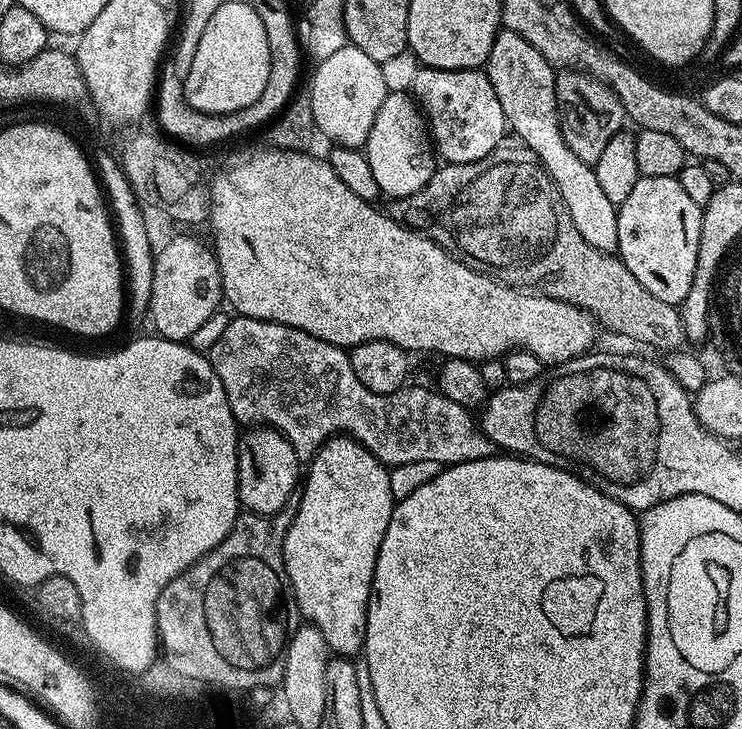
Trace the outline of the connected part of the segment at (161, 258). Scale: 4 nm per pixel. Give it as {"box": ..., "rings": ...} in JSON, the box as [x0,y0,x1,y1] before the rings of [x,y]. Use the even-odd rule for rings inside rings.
{"box":[147,234,224,342],"rings":[[[176,234],[162,252],[155,255],[147,315],[150,324],[156,327],[153,329],[167,340],[187,342],[194,330],[221,307],[224,287],[220,281],[220,267],[215,251],[205,241],[204,244],[192,236]]]}

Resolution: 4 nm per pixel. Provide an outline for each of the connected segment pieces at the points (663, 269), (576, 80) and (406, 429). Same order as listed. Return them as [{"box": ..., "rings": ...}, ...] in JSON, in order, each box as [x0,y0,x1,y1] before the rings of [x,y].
[{"box":[618,176,702,306],"rings":[[[641,176],[626,202],[618,205],[618,246],[620,261],[662,302],[679,306],[690,294],[698,266],[699,230],[702,227],[701,205],[690,199],[675,176]]]},{"box":[556,70,626,166],"rings":[[[560,70],[556,74],[556,105],[560,107],[560,129],[566,142],[582,162],[595,166],[606,150],[606,142],[626,124],[624,107],[608,85],[583,70]]]},{"box":[210,314,494,466],"rings":[[[239,314],[233,315],[228,321],[225,332],[222,333],[222,338],[218,338],[218,342],[214,342],[210,359],[218,378],[222,382],[222,390],[226,390],[226,398],[230,402],[230,410],[234,414],[237,425],[267,426],[273,428],[275,432],[280,432],[290,442],[290,446],[294,446],[294,454],[301,462],[311,461],[318,449],[327,442],[328,437],[341,434],[355,438],[361,446],[366,450],[370,450],[370,454],[374,454],[374,458],[378,458],[380,463],[385,466],[393,466],[392,464],[420,464],[423,460],[428,464],[447,466],[449,464],[461,464],[462,462],[474,462],[493,455],[494,445],[491,438],[480,431],[477,417],[469,409],[464,408],[458,402],[450,402],[450,398],[446,398],[439,390],[432,389],[431,392],[428,388],[405,386],[390,394],[374,394],[374,390],[370,390],[366,386],[362,386],[362,382],[358,382],[358,374],[354,374],[351,355],[345,349],[339,348],[337,344],[326,342],[322,338],[314,338],[297,328],[291,328],[285,324],[275,324],[269,320],[259,320],[258,318],[250,318]]]}]

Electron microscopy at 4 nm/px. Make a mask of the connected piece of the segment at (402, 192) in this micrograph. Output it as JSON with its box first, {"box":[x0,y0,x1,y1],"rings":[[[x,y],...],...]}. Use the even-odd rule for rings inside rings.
{"box":[366,92,438,197],"rings":[[[389,92],[382,102],[378,118],[374,118],[374,126],[370,126],[366,155],[385,197],[409,196],[430,182],[438,167],[438,156],[424,114],[408,92]]]}

